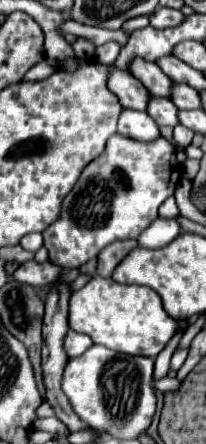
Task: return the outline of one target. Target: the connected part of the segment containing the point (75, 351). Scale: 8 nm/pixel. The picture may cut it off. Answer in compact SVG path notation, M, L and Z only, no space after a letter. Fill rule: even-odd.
M70 329L68 335L66 335L66 339L64 339L64 347L66 347L68 357L74 359L74 357L80 357L88 347L92 347L92 341L90 341L90 337L80 335L80 333L74 333Z

